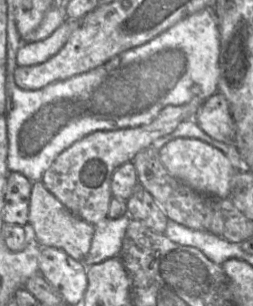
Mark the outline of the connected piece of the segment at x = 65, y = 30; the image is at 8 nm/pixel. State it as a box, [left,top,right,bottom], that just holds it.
[16,20,79,66]

